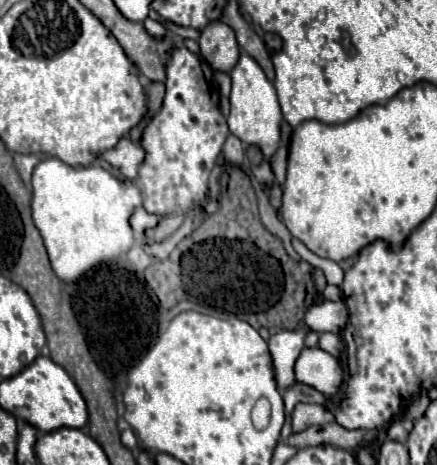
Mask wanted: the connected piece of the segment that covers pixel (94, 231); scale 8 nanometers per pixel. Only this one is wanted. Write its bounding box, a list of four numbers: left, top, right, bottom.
[32,157,142,283]

